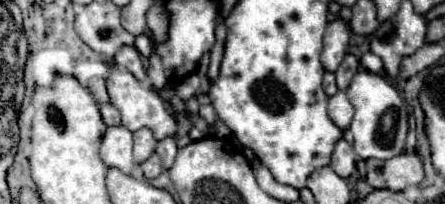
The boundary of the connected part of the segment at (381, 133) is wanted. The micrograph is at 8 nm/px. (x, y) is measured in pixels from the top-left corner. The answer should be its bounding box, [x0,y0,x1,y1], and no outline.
[346,71,408,159]

